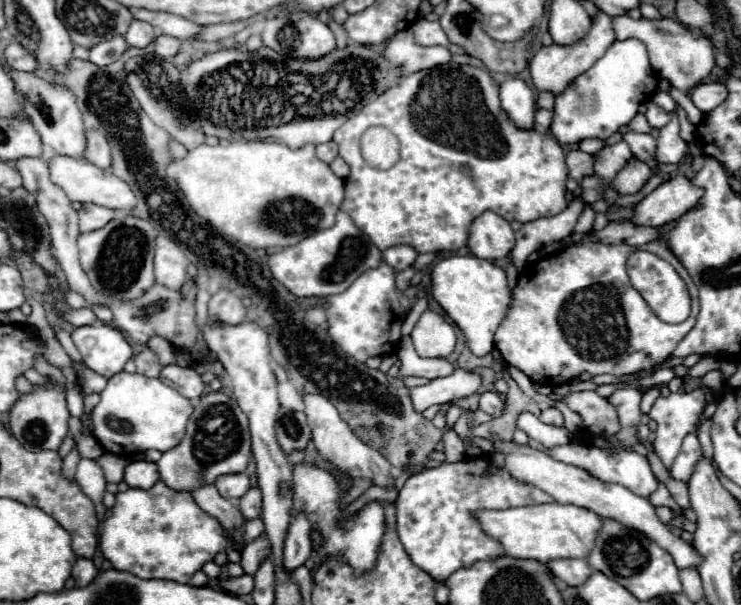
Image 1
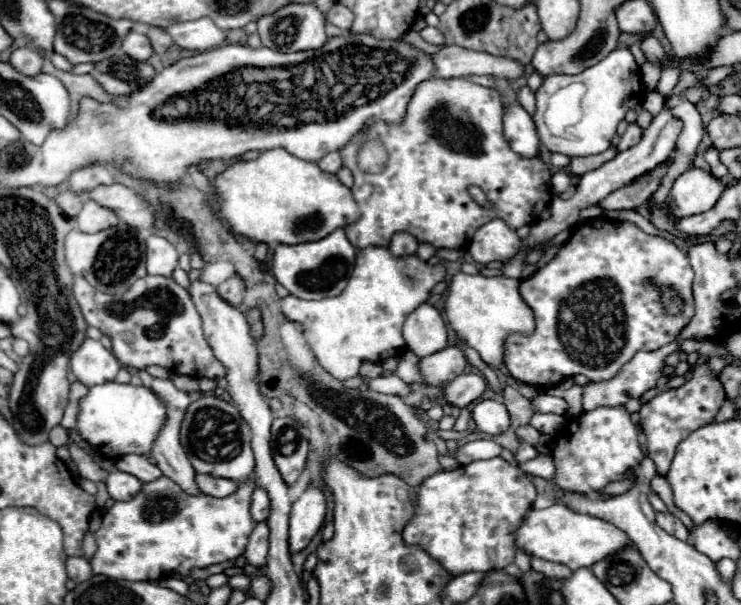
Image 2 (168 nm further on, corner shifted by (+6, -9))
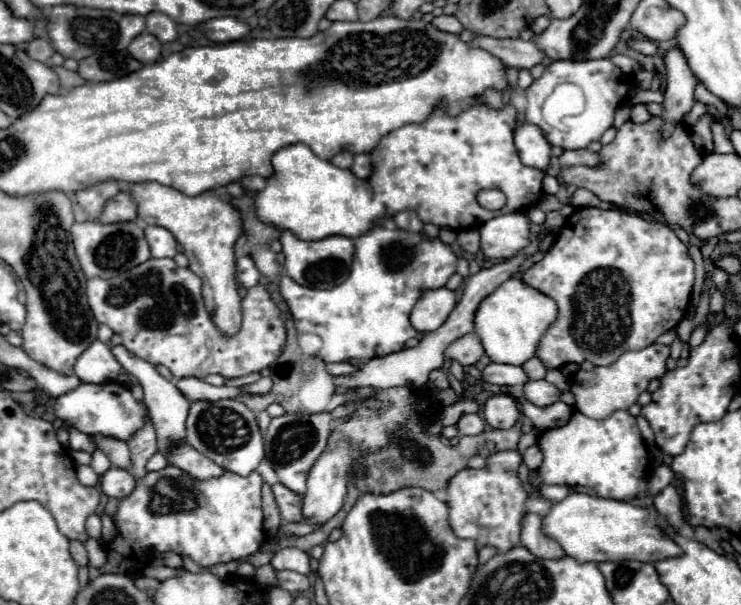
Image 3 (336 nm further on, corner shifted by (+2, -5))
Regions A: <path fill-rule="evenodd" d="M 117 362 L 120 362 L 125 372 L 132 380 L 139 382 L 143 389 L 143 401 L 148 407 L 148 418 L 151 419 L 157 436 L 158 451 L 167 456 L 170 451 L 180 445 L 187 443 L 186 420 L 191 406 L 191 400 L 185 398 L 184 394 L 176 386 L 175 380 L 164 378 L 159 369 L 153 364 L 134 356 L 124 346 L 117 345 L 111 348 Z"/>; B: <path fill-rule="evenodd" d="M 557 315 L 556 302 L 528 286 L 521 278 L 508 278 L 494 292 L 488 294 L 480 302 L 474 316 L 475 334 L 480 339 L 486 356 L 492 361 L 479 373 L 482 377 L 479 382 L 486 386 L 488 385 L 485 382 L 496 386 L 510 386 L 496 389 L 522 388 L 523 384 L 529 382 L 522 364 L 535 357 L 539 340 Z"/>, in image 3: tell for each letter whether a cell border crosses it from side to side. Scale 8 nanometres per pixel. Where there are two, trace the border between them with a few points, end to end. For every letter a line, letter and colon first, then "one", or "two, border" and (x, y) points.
A: one
B: two, border (492, 363), (511, 363), (521, 366)

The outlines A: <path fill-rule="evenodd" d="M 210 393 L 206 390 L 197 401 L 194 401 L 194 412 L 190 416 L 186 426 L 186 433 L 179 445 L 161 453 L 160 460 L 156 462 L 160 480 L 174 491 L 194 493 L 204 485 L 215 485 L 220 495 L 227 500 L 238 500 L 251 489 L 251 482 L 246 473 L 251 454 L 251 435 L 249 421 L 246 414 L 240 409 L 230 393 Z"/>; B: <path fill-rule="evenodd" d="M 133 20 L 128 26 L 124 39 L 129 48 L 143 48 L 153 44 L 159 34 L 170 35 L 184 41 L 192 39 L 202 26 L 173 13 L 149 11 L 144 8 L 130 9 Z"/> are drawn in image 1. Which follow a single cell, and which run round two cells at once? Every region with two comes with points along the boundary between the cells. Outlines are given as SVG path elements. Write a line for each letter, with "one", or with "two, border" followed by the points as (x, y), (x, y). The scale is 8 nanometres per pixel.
A: two, border (245, 472), (222, 474), (213, 484)
B: two, border (133, 20), (145, 20), (160, 32)

